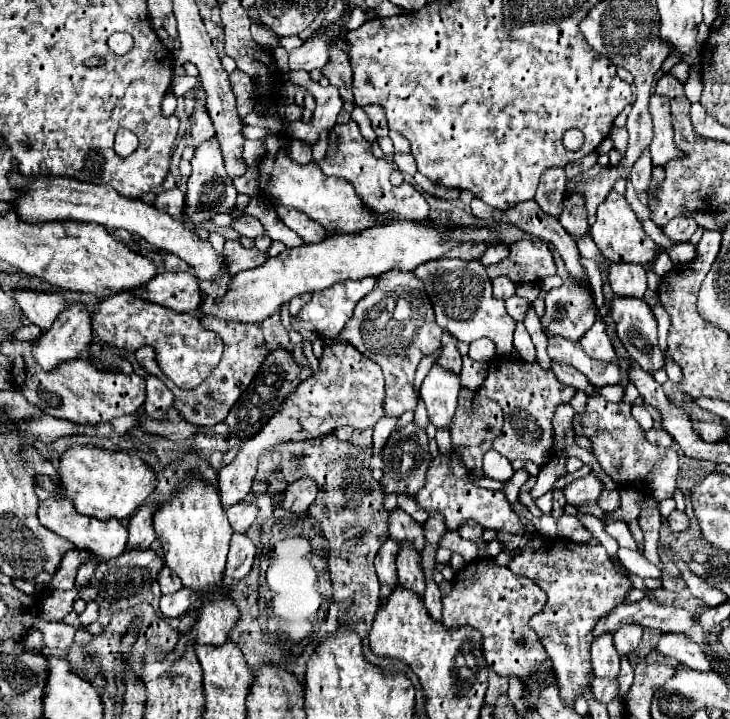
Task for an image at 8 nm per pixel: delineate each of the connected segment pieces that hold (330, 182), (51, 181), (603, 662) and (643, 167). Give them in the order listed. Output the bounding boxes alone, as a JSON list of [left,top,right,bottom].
[[259,131,385,233],[11,171,221,279],[591,635,619,677],[631,149,653,193]]

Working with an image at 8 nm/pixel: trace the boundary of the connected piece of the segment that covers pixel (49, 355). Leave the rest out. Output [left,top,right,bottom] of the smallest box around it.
[33,301,91,369]

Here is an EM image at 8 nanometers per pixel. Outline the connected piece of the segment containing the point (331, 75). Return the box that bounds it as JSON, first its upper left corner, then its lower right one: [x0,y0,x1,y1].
[323,47,353,101]

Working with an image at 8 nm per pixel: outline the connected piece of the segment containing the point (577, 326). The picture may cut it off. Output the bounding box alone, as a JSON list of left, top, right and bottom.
[541,279,597,341]

